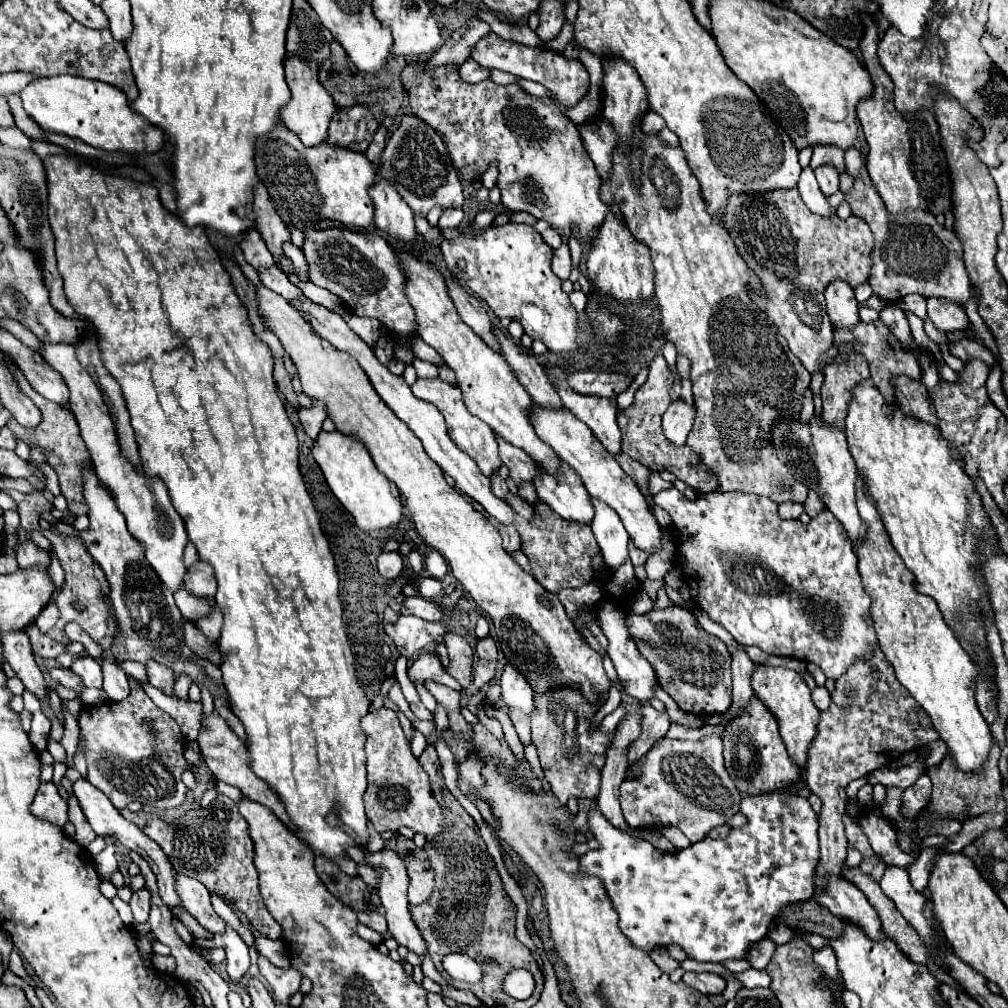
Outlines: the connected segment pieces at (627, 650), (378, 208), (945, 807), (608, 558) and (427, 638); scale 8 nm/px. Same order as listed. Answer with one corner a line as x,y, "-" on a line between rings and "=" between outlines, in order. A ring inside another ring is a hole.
600,602
600,606
596,608
598,610
598,616
602,620
602,632
606,634
608,638
608,656
612,658
614,666
616,666
616,672
618,672
618,678
624,686
624,692
632,694
632,698
638,698
638,702
648,702
654,698
654,688
658,686
658,678
650,666
650,662
638,652
634,640
630,638
628,630
626,630
626,624
624,624
624,614
610,602
=
376,170
376,182
370,186
370,198
374,202
374,222
380,232
390,238
412,240
416,236
414,214
410,206
402,200
402,196
382,178
=
994,742
986,760
986,766
978,772
964,772
954,766
954,760
950,752
944,756
940,764
934,764
928,768
928,776
934,784
932,800
928,804
928,810
936,818
954,818
958,822
964,822
968,816
978,816
986,812
1002,812
1006,804
1002,798
1002,782
1000,782
1000,770
998,770
998,758
1000,758
1000,746
=
592,498
590,502
594,506
594,522
590,524
590,528
604,554
604,562
612,570
616,570
628,558
630,536
622,526
618,514
610,506
606,506
604,502
598,502
596,498
=
400,616
396,624
386,628
386,634
394,640
396,650
410,660
428,644
442,642
442,636
446,634
446,624
426,622
418,616

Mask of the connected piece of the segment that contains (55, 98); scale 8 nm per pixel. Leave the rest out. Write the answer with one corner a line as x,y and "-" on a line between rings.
80,76
40,78
28,84
20,98
26,112
34,118
34,122
38,122
38,126
56,134
80,138
94,148
108,152
120,150
128,154
154,154
164,142
162,130
134,112
122,90
98,80
84,80

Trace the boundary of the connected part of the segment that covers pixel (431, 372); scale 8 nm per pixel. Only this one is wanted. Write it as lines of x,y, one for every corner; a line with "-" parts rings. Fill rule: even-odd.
414,358
414,360
412,360
412,366
416,368
416,372
418,372
420,378
436,378
436,376
438,376
438,368
436,368
434,364
426,362
426,360

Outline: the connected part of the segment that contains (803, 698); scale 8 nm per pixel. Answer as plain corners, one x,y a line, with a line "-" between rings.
758,664
754,670
752,688
754,688
754,694
778,718
780,734
788,748
788,754
796,762
796,766
802,768
806,764
806,750
808,750
810,742
814,740
818,718
820,718
820,710
814,706
812,698
810,698
810,688
804,684
804,680
798,672
794,672
790,668
780,668
780,666
774,668
774,666
764,666
764,664

